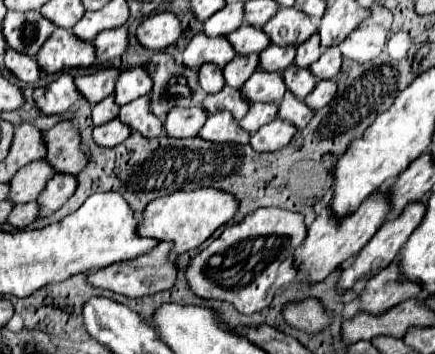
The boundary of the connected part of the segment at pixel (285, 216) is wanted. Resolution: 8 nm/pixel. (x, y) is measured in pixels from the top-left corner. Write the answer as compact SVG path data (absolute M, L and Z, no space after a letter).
M261 207L247 215L241 223L225 227L225 231L203 251L199 251L189 267L187 279L199 297L233 303L241 313L251 315L265 309L277 289L297 279L295 249L303 245L307 227L303 215L279 207Z

